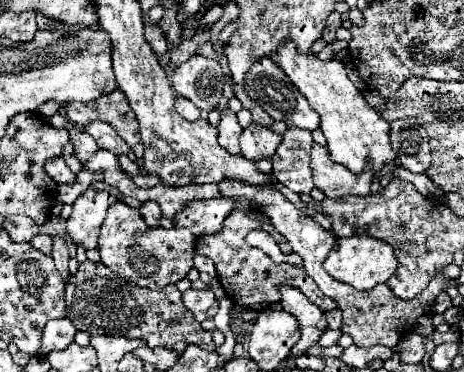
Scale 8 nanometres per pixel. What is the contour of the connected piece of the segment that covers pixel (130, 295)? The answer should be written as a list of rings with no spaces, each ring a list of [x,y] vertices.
[[[85,262],[79,264],[77,274],[71,276],[65,288],[67,316],[75,324],[77,330],[85,330],[93,334],[109,334],[109,336],[127,336],[127,338],[143,338],[149,348],[171,348],[181,354],[187,344],[197,344],[203,350],[215,350],[215,342],[211,340],[211,332],[203,330],[195,320],[193,312],[185,310],[181,302],[181,292],[175,284],[169,284],[161,290],[149,290],[133,286],[125,282],[117,274],[113,274],[101,262]]]

